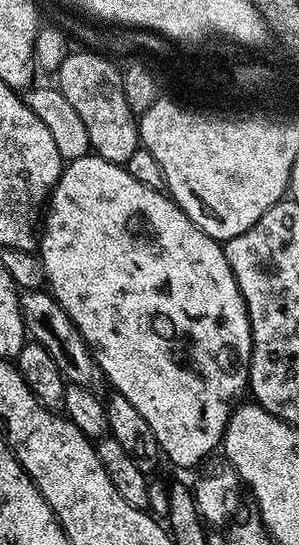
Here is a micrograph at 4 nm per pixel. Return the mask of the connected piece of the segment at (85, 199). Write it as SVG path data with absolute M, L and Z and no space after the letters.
M94 154L72 160L64 167L55 184L55 191L49 197L50 208L51 213L48 216L46 213L45 223L41 228L41 239L37 244L37 255L42 263L45 284L50 294L64 308L65 314L72 319L77 330L83 335L84 342L106 376L106 383L110 387L113 386L111 388L116 393L127 398L137 413L145 418L149 430L155 436L158 451L163 456L167 455L179 468L202 465L214 453L211 451L220 447L233 405L248 387L251 371L251 323L247 317L243 295L223 253L223 244L205 234L201 226L194 224L167 192L149 190L149 186L141 186L141 182L136 182L127 173L124 165L114 164Z

